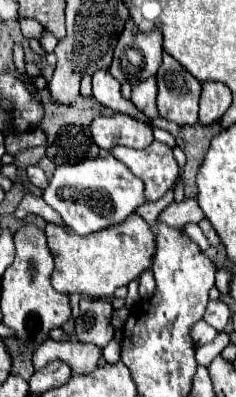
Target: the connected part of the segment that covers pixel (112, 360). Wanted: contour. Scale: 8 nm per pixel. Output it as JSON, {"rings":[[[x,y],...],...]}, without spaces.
{"rings":[[[114,340],[114,342],[110,342],[106,348],[104,348],[104,352],[102,352],[102,356],[104,356],[104,360],[108,362],[108,364],[116,364],[118,360],[120,360],[120,344]]]}

